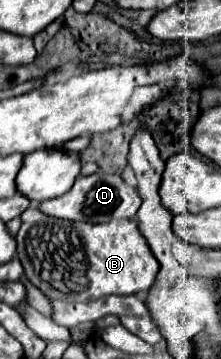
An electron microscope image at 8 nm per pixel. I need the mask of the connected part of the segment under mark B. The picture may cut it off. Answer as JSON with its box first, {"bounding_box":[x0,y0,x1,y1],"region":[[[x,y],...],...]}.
{"bounding_box":[16,205,158,301],"region":[[[30,205],[22,213],[22,227],[16,235],[18,259],[32,285],[48,299],[90,301],[104,295],[132,295],[148,291],[158,273],[158,261],[136,229],[134,219],[110,223],[72,223],[40,213]]]}

